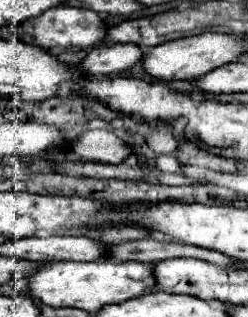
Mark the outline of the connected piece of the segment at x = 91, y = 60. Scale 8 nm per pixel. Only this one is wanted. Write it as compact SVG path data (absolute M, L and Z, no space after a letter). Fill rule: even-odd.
M114 43L114 45L102 45L94 47L86 59L80 63L82 71L90 71L90 75L112 75L122 73L136 65L142 59L142 47L134 43Z

